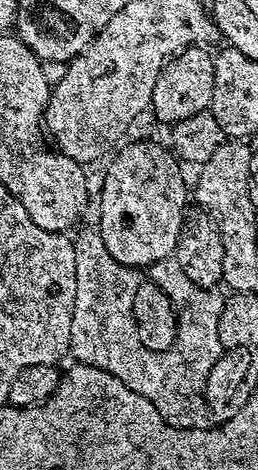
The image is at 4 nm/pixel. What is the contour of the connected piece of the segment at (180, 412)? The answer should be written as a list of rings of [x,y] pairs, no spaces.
[[[74,247],[76,264],[76,305],[71,323],[71,356],[79,363],[88,364],[94,368],[100,368],[111,376],[118,377],[128,389],[132,389],[148,401],[160,413],[163,420],[175,428],[188,430],[201,430],[210,421],[208,406],[205,401],[206,383],[209,381],[210,369],[221,358],[224,351],[216,351],[216,343],[221,343],[218,335],[212,335],[212,339],[196,339],[196,347],[175,347],[171,345],[168,350],[149,350],[142,341],[137,343],[92,343],[92,263],[84,263],[84,251],[80,247]]]

